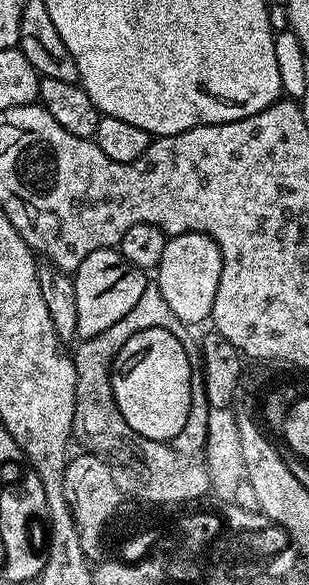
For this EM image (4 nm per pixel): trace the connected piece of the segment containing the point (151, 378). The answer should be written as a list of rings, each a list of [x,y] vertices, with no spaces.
[[[151,327],[132,335],[113,358],[110,368],[113,401],[138,435],[172,443],[185,432],[190,412],[191,367],[183,343],[173,334]]]

